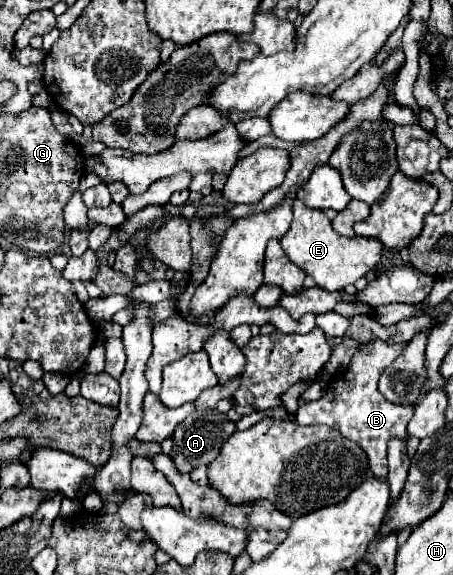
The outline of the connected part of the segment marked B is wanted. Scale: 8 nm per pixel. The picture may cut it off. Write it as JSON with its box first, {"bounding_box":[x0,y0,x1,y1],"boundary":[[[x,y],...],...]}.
{"bounding_box":[296,341,414,477],"boundary":[[[368,341],[364,349],[358,349],[346,367],[346,371],[340,377],[332,377],[326,385],[324,393],[316,401],[302,401],[296,413],[296,421],[300,425],[328,425],[336,429],[342,437],[358,443],[364,453],[368,455],[370,469],[374,477],[386,477],[388,475],[388,461],[386,461],[386,449],[388,441],[392,437],[404,437],[408,439],[406,425],[414,415],[414,405],[400,405],[390,403],[378,393],[378,379],[400,353],[404,353],[406,345],[388,345],[386,341]]]}

